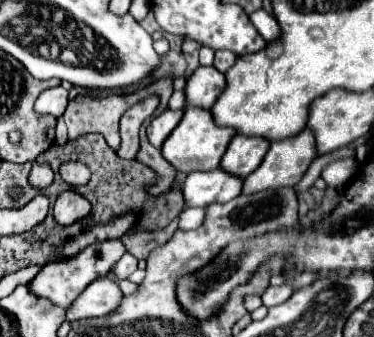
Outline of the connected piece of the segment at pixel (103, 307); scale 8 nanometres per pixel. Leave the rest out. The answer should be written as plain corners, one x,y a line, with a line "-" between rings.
96,279
90,287
84,289
82,297
78,297
70,309
68,309
68,321
78,321
78,319
86,319
86,317
102,317
102,315
110,315
122,301
122,291
118,289
118,285
108,279

